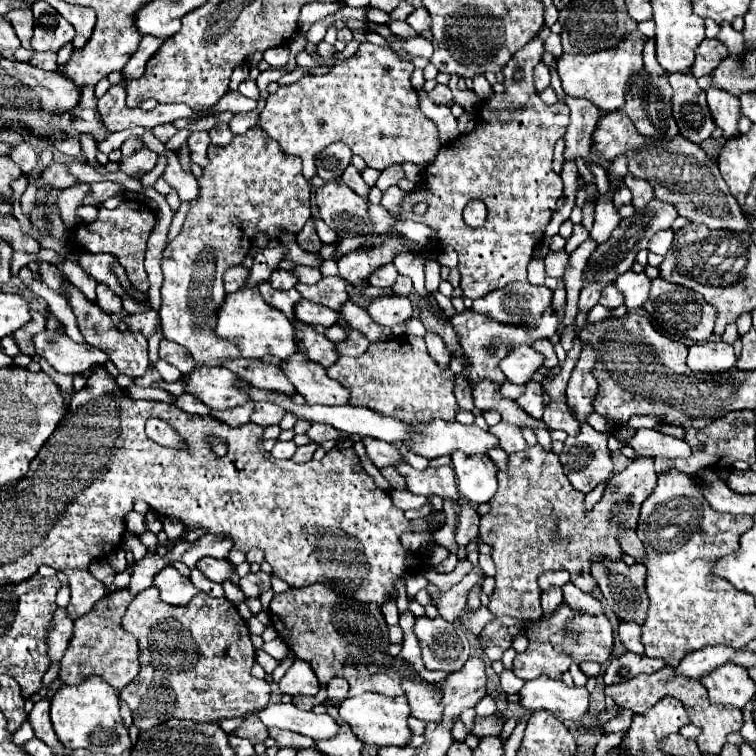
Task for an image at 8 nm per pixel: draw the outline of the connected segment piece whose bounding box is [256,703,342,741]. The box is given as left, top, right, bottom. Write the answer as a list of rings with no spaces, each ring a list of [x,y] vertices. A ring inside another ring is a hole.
[[[276,703],[268,705],[256,715],[262,719],[266,727],[280,727],[288,729],[306,737],[312,737],[314,741],[328,741],[338,735],[340,723],[334,721],[330,715],[316,715],[312,711],[302,711],[292,703]]]

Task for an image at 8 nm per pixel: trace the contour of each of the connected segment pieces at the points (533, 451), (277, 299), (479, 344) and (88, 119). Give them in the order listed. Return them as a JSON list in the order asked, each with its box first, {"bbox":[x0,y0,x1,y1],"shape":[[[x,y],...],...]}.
[{"bbox":[480,445,656,617],"shape":[[[530,445],[510,455],[508,469],[498,471],[498,493],[490,501],[490,511],[480,519],[480,539],[492,547],[496,565],[496,589],[488,603],[494,617],[542,617],[542,611],[532,609],[532,603],[540,601],[538,577],[544,571],[568,571],[576,587],[594,593],[598,585],[590,573],[592,563],[604,557],[622,559],[620,533],[624,529],[636,531],[640,505],[654,487],[656,471],[652,459],[640,457],[622,473],[612,475],[606,481],[602,499],[590,511],[584,511],[584,495],[570,485],[554,451]]]},{"bbox":[260,283,302,325],"shape":[[[262,283],[260,287],[260,293],[264,297],[264,301],[276,309],[280,309],[290,321],[292,325],[302,325],[302,321],[296,321],[296,315],[294,315],[294,307],[296,307],[296,301],[302,299],[302,295],[296,291],[296,289],[288,289],[288,291],[276,291],[270,287],[270,283]]]},{"bbox":[452,309,558,385],"shape":[[[468,309],[466,313],[456,313],[452,319],[452,327],[456,329],[458,337],[460,337],[460,345],[470,361],[468,369],[462,371],[462,375],[468,379],[468,381],[492,381],[496,385],[502,385],[506,379],[504,379],[504,373],[500,371],[498,367],[498,361],[506,355],[506,351],[514,345],[532,345],[532,341],[536,339],[544,339],[544,337],[552,337],[558,329],[558,317],[552,309],[548,309],[544,313],[544,317],[540,319],[540,323],[536,325],[530,325],[530,327],[516,327],[516,325],[504,325],[504,323],[498,323],[494,319],[488,319],[484,315],[478,315],[474,313],[472,309]]]},{"bbox":[52,85,110,157],"shape":[[[86,85],[82,89],[82,97],[80,97],[80,103],[76,105],[76,109],[72,109],[70,115],[62,115],[60,119],[52,121],[52,125],[56,125],[56,127],[66,131],[66,139],[64,141],[54,141],[52,139],[54,147],[60,153],[78,157],[82,153],[80,139],[78,139],[80,133],[92,135],[96,139],[96,143],[104,141],[110,135],[108,129],[104,129],[104,123],[100,121],[96,103],[98,103],[98,99],[94,95],[94,85]]]}]

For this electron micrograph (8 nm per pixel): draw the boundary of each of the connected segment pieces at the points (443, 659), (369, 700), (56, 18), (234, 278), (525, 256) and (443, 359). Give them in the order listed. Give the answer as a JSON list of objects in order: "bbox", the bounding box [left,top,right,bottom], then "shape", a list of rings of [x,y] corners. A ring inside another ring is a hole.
[{"bbox":[414,617,470,671],"shape":[[[442,617],[416,619],[414,633],[420,641],[426,669],[458,671],[458,667],[462,667],[470,657],[470,643],[466,633]]]},{"bbox":[338,693,410,747],"shape":[[[364,693],[362,697],[348,697],[338,707],[340,717],[352,727],[356,737],[362,743],[370,745],[398,745],[404,747],[410,739],[410,729],[406,725],[406,719],[410,717],[408,701],[406,697],[384,697],[380,693]]]},{"bbox":[32,1,74,51],"shape":[[[36,1],[32,5],[34,11],[34,37],[32,37],[32,49],[34,51],[58,51],[66,43],[74,39],[72,25],[56,13],[48,3]]]},{"bbox":[224,265,248,293],"shape":[[[236,265],[236,267],[230,267],[226,273],[224,273],[224,287],[226,287],[226,293],[234,293],[236,289],[242,287],[242,283],[246,281],[248,277],[248,269],[242,267],[242,265]]]},{"bbox":[394,37,570,299],"shape":[[[534,37],[512,55],[502,69],[504,87],[508,87],[508,91],[492,95],[480,105],[478,115],[482,115],[482,121],[476,123],[474,131],[440,149],[436,161],[426,167],[426,189],[408,193],[400,203],[398,217],[394,217],[396,221],[414,219],[426,223],[436,231],[438,245],[456,249],[458,271],[462,275],[460,287],[464,289],[464,297],[470,299],[484,297],[512,281],[526,281],[532,251],[544,235],[556,201],[564,193],[562,177],[552,169],[552,155],[554,143],[558,137],[564,137],[570,113],[564,103],[546,105],[534,89],[534,67],[542,61],[542,53],[544,45]],[[516,67],[522,67],[526,73],[522,83],[514,81]],[[516,87],[530,93],[530,97],[522,109],[514,101],[516,109],[510,111],[506,97],[514,93]],[[502,113],[506,113],[506,121]],[[470,199],[482,199],[488,209],[486,225],[478,229],[468,227],[462,219],[462,209]],[[418,201],[428,203],[430,209],[426,215],[412,215],[410,207]]]},{"bbox":[424,333,452,367],"shape":[[[426,333],[424,339],[426,339],[426,345],[428,345],[428,353],[438,361],[438,365],[448,367],[452,355],[448,353],[448,347],[444,345],[444,341],[440,341],[440,337],[436,337],[436,333]]]}]

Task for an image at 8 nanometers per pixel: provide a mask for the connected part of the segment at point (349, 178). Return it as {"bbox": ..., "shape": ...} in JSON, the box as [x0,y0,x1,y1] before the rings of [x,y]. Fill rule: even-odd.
{"bbox":[340,165,372,199],"shape":[[[348,165],[348,169],[342,173],[340,181],[342,181],[342,183],[346,183],[352,191],[356,191],[360,197],[368,199],[368,193],[370,193],[370,189],[372,189],[372,187],[362,179],[362,173],[360,173],[354,165]]]}

